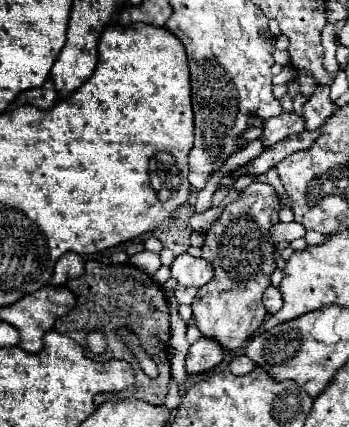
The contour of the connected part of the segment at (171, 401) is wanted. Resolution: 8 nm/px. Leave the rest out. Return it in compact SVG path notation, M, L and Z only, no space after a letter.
M172 379L170 382L169 391L166 396L164 405L170 411L172 411L179 406L180 401L181 401L181 397L179 394L178 384Z

